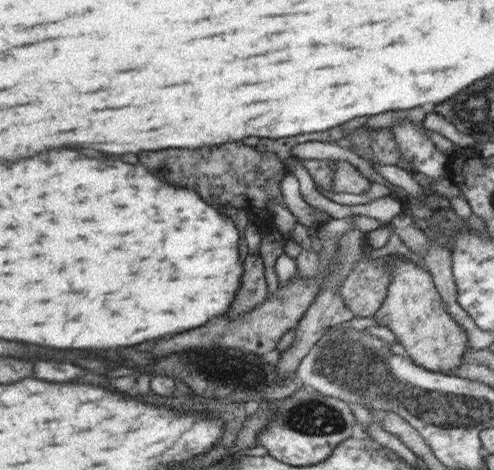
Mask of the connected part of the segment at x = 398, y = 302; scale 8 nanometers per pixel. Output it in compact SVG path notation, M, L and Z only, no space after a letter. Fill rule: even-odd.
M390 254L388 260L392 259L392 280L387 287L387 296L380 311L373 317L394 332L413 363L432 372L449 375L452 368L458 369L464 364L468 351L467 334L446 311L431 273L402 254Z

